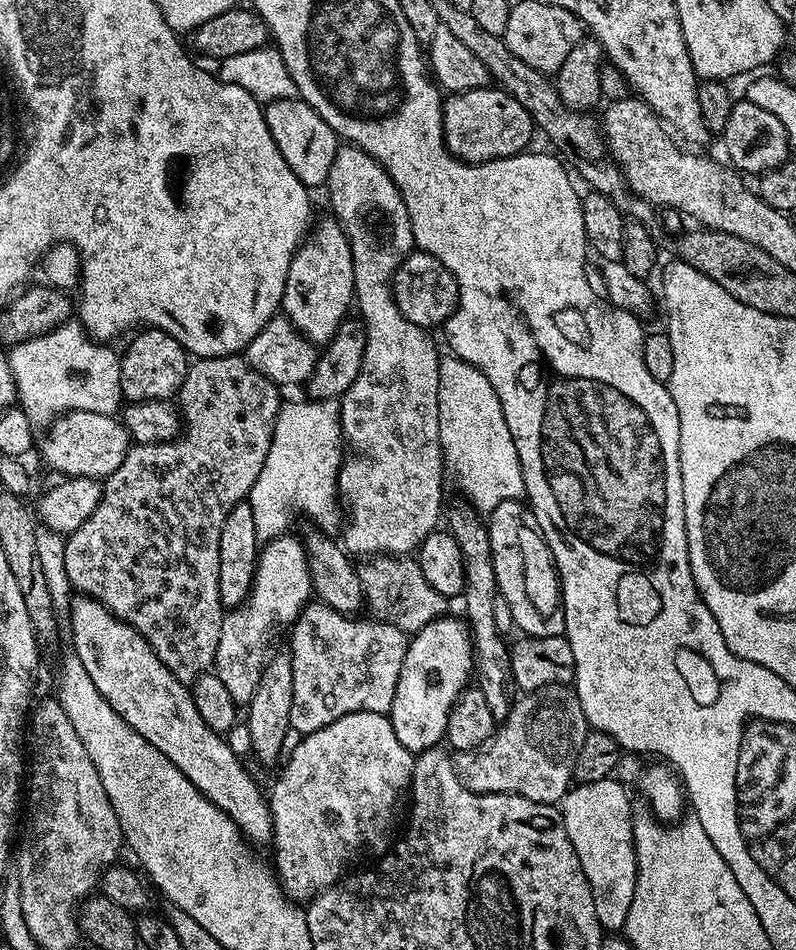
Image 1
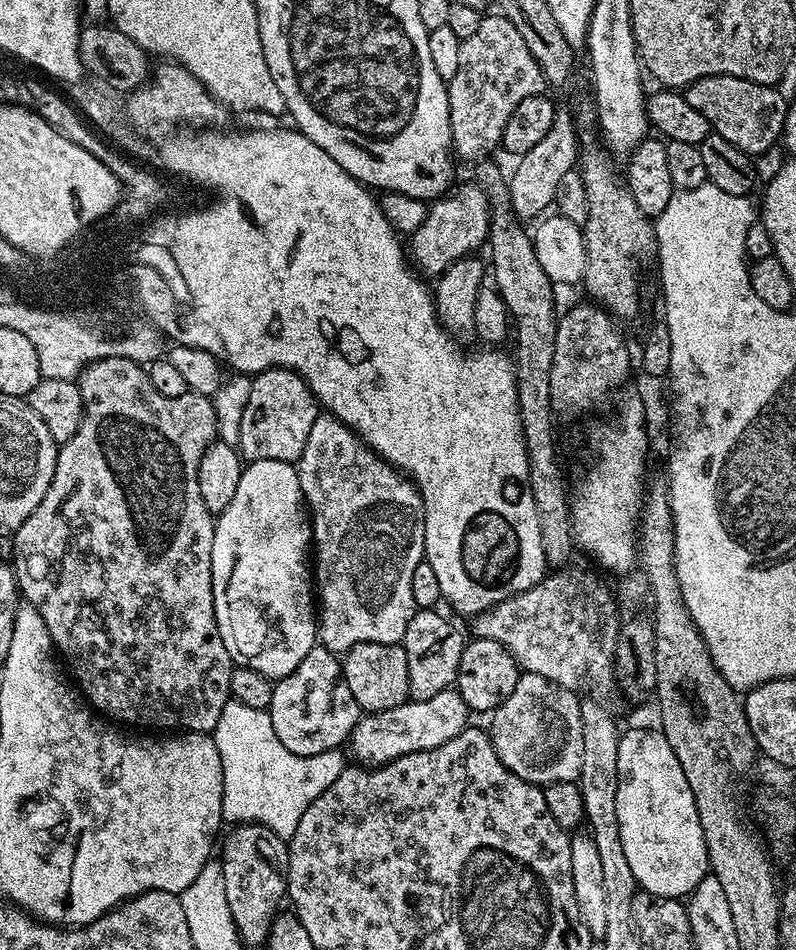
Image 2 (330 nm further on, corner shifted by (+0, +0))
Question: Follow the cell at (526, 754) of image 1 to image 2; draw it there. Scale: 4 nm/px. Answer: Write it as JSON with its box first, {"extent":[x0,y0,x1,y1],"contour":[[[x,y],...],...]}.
{"extent":[490,672,582,786],"contour":[[[524,672],[514,686],[514,694],[510,694],[510,698],[506,698],[506,702],[497,706],[496,711],[490,716],[490,735],[498,758],[518,778],[537,786],[576,782],[582,767],[581,701],[577,693],[550,682],[550,678],[542,678],[542,674]]]}

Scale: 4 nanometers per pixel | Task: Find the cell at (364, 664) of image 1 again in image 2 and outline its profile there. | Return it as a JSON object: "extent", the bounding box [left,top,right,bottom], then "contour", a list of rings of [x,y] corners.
{"extent":[266,646,362,756],"contour":[[[323,646],[312,648],[294,671],[275,681],[272,705],[266,711],[272,720],[274,734],[278,734],[278,742],[282,742],[290,754],[299,756],[339,749],[340,743],[344,744],[351,737],[362,717],[354,694],[350,694],[350,686],[344,681],[337,653]]]}

